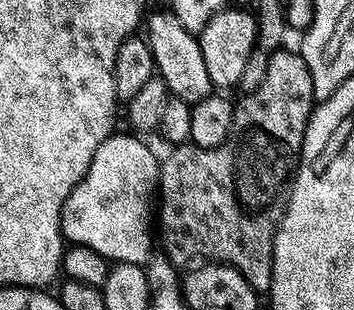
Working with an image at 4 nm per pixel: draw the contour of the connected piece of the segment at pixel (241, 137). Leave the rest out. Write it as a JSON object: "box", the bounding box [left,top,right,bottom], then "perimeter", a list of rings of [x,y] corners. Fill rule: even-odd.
{"box":[158,48,316,292],"perimeter":[[[281,48],[271,51],[266,64],[266,77],[262,79],[262,84],[254,88],[254,92],[244,94],[241,102],[237,101],[234,106],[234,120],[230,128],[230,136],[218,148],[202,148],[191,144],[176,144],[171,147],[168,155],[163,155],[160,162],[160,181],[158,183],[158,234],[164,237],[162,252],[172,261],[177,268],[184,268],[189,265],[188,258],[195,254],[205,254],[205,259],[216,264],[233,266],[246,281],[250,283],[253,290],[257,292],[268,292],[272,288],[272,277],[274,276],[274,239],[276,230],[280,227],[280,222],[284,218],[284,209],[288,207],[288,195],[290,193],[290,183],[293,181],[296,168],[300,164],[300,150],[304,146],[304,133],[308,127],[308,121],[314,109],[316,97],[314,96],[314,84],[310,80],[310,68],[306,68],[306,60],[295,49]]]}

